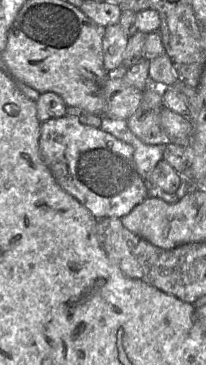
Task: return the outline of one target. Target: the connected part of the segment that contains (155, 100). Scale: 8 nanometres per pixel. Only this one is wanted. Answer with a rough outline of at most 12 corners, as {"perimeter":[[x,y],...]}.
{"perimeter":[[148,81],[126,120],[145,144],[170,142],[160,119],[163,86]]}

